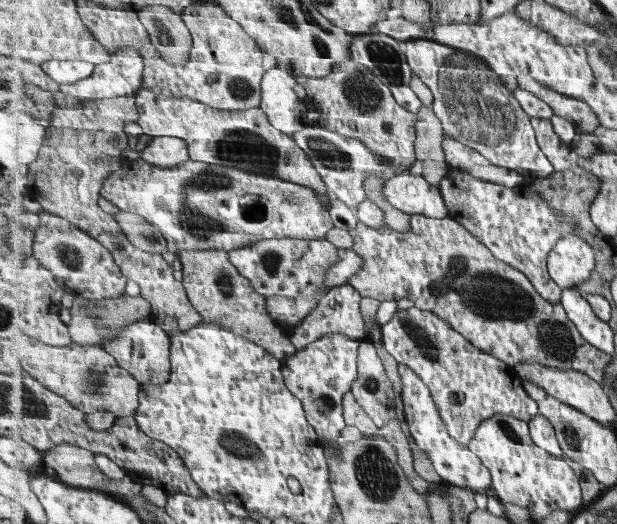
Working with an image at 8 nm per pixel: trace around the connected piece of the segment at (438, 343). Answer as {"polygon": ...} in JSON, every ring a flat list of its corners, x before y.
{"polygon":[[416,306,397,309,381,333,388,353,402,365,412,367,431,389,450,435,464,447,475,438,480,423,496,414,512,415,528,423,539,414,539,403,527,393,515,368,476,347,434,311]]}

